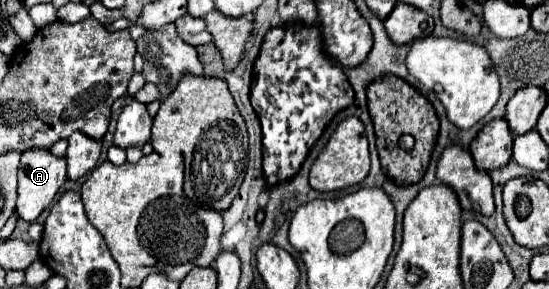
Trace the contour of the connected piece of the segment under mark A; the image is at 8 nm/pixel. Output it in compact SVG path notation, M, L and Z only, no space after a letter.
M30 148L28 152L22 154L20 166L18 166L18 202L16 202L16 212L22 220L34 220L38 214L50 206L54 200L56 192L60 186L66 182L66 160L52 156L50 150L46 148Z

